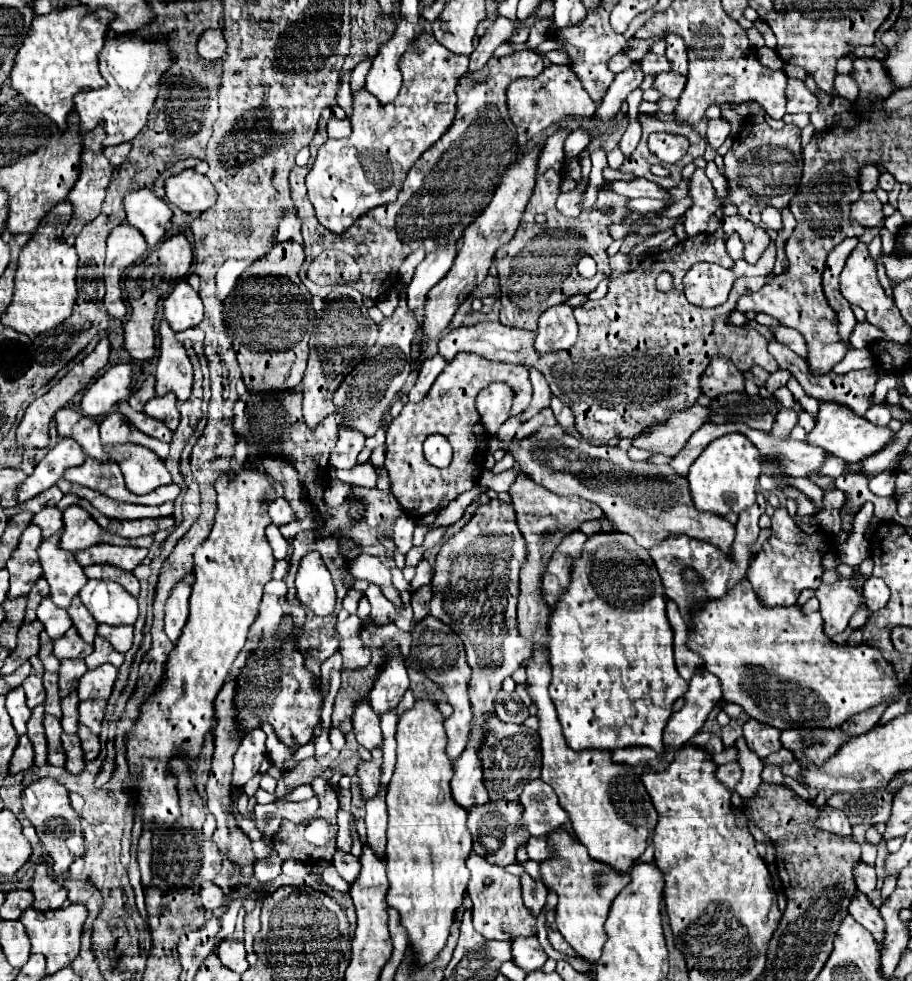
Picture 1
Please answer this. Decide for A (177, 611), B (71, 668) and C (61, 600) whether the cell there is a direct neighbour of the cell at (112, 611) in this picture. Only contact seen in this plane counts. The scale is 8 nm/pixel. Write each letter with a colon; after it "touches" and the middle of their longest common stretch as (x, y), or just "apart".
A: apart
B: apart
C: touches (82, 587)

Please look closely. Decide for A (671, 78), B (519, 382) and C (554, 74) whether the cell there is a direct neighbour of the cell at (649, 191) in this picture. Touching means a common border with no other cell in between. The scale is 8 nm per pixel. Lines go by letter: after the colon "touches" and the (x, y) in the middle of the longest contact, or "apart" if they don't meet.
A: apart
B: apart
C: apart

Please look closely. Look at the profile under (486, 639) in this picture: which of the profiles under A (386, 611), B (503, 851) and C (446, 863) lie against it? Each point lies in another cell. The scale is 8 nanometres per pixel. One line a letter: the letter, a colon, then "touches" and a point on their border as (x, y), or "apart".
A: apart
B: touches (479, 804)
C: touches (451, 790)

